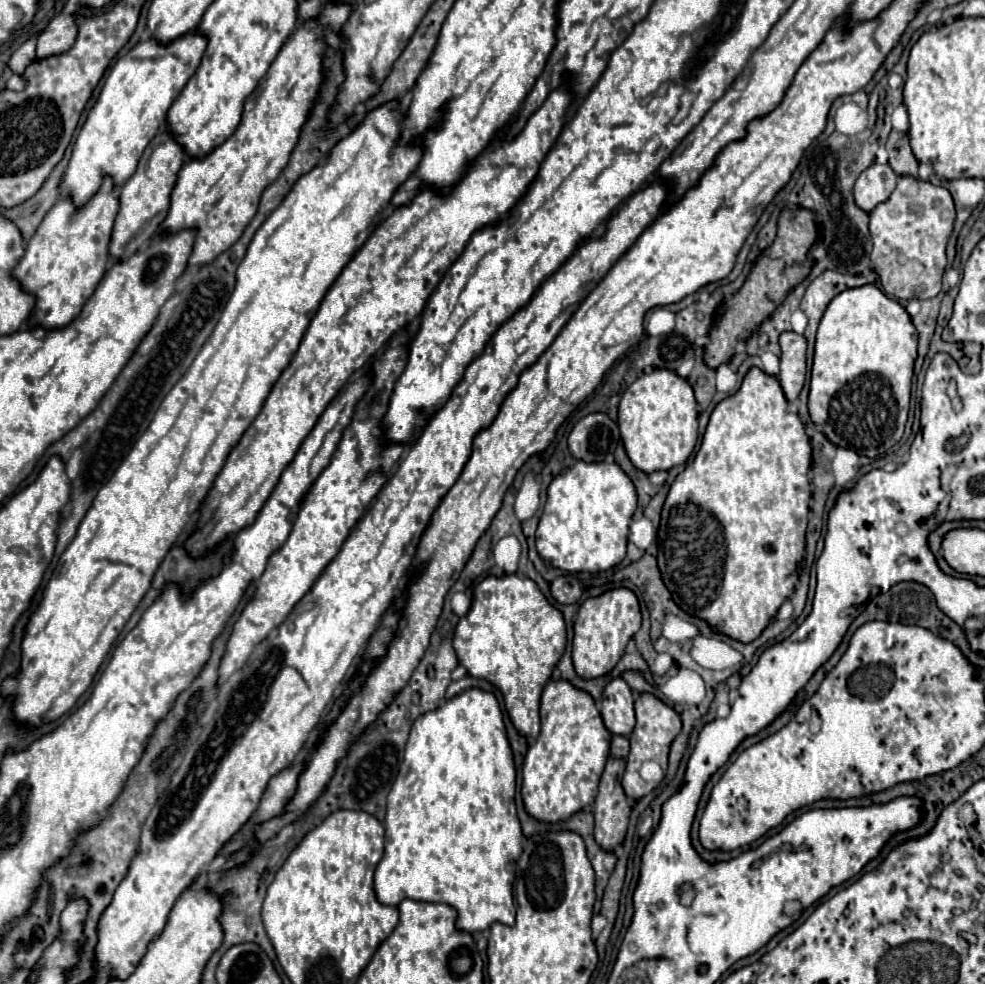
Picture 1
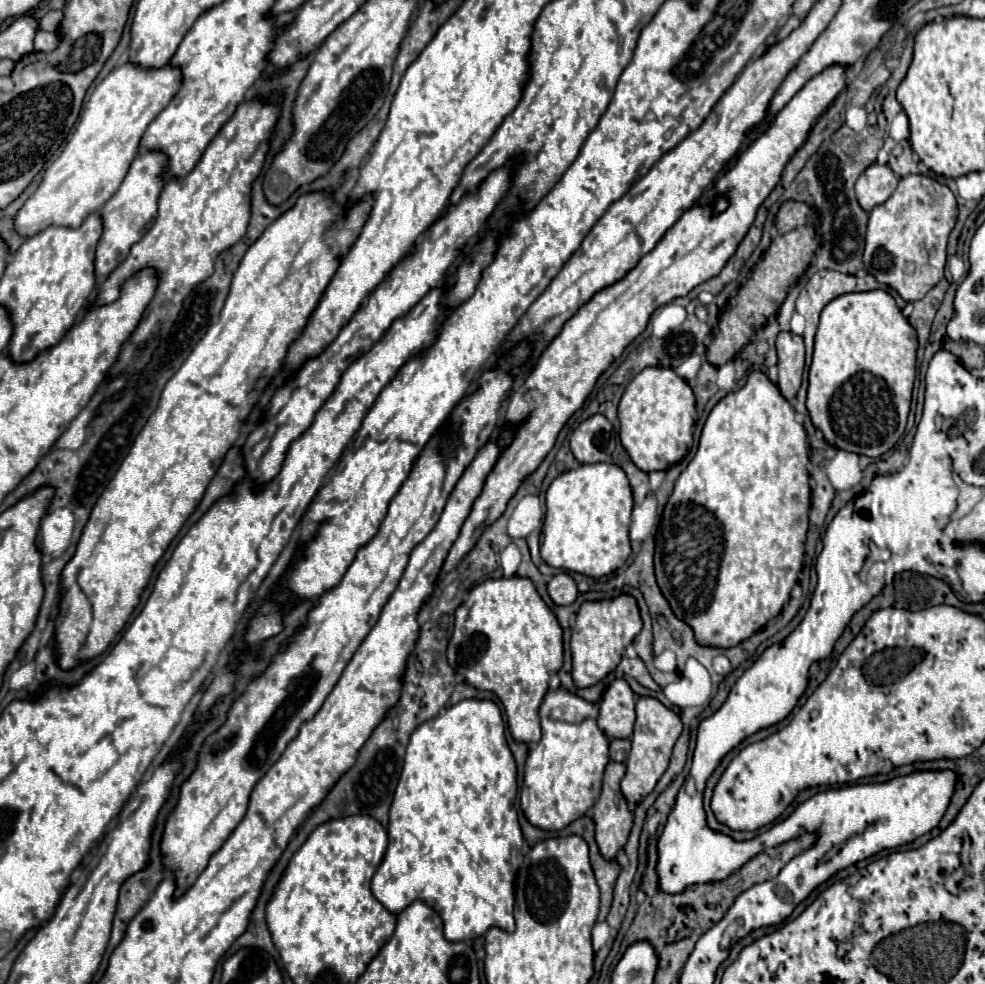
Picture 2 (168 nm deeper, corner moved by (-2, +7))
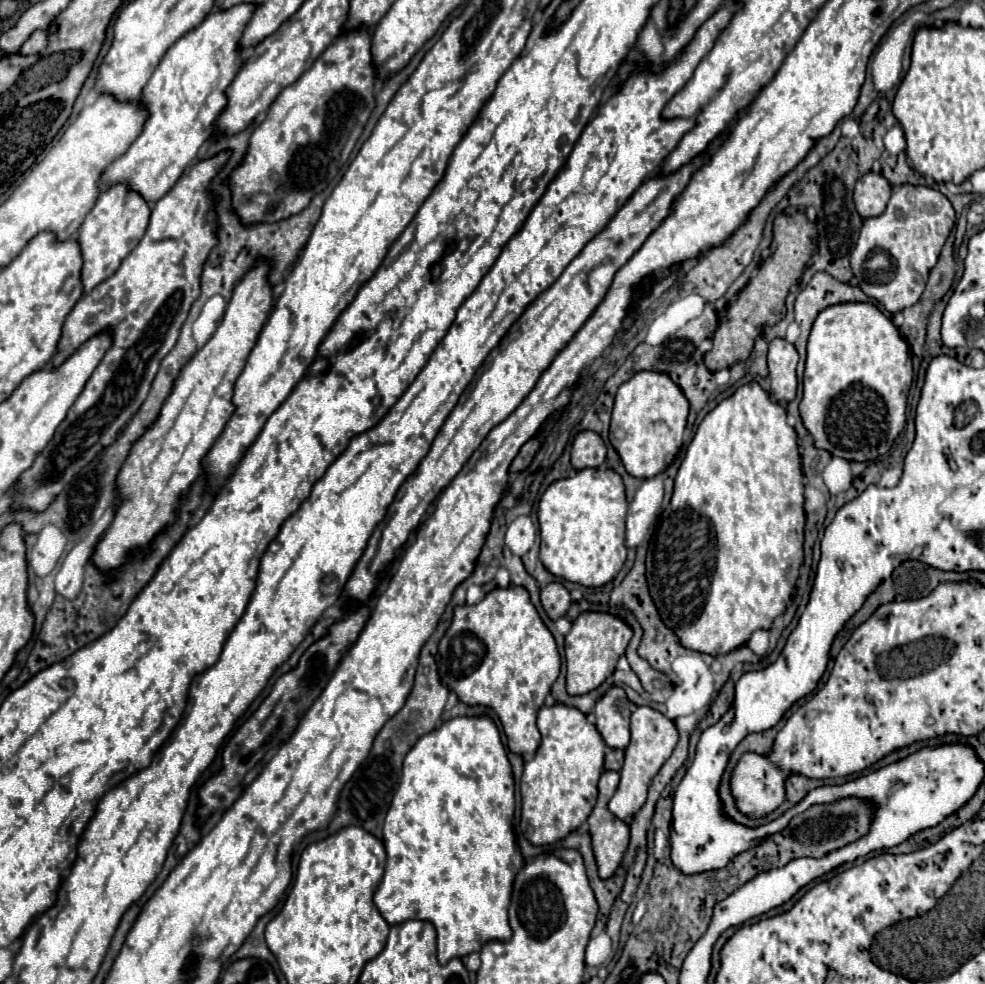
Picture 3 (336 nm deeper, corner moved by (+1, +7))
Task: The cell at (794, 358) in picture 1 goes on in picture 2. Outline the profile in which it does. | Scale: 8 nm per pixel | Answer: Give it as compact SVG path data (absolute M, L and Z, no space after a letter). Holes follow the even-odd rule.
M781 332L777 336L777 366L779 366L779 390L787 400L793 400L803 376L805 366L805 346L803 338L791 332Z

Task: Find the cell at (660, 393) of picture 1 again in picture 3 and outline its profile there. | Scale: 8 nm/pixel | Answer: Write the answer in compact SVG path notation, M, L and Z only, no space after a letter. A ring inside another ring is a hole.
M642 370L618 388L610 422L610 442L632 476L652 478L664 472L680 450L686 418L688 400L680 386L668 374Z

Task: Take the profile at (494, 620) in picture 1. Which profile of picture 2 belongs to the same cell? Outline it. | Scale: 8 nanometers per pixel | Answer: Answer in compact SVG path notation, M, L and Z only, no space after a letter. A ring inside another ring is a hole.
M529 578L485 580L455 610L455 628L447 646L447 660L475 690L489 690L501 700L513 740L535 744L541 740L541 700L549 688L551 672L557 672L563 664L561 636L563 630L555 614L541 600Z

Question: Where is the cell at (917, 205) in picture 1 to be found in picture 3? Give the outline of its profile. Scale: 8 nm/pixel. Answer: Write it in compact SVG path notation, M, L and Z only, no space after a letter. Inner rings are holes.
M910 182L896 186L886 210L880 216L866 218L860 230L850 260L858 286L870 298L884 304L888 312L900 312L916 304L954 222L956 212L942 192Z

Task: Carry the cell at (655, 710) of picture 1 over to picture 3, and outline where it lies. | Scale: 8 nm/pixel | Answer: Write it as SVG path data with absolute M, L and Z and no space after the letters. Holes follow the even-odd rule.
M638 706L632 712L632 724L630 726L632 726L632 738L630 738L630 744L626 748L624 766L620 770L622 780L620 780L620 786L618 786L618 790L612 796L610 806L608 806L614 816L618 816L620 820L626 820L626 822L644 806L646 792L648 792L652 778L658 774L658 770L668 760L668 756L672 754L672 750L678 742L676 724L650 706Z

